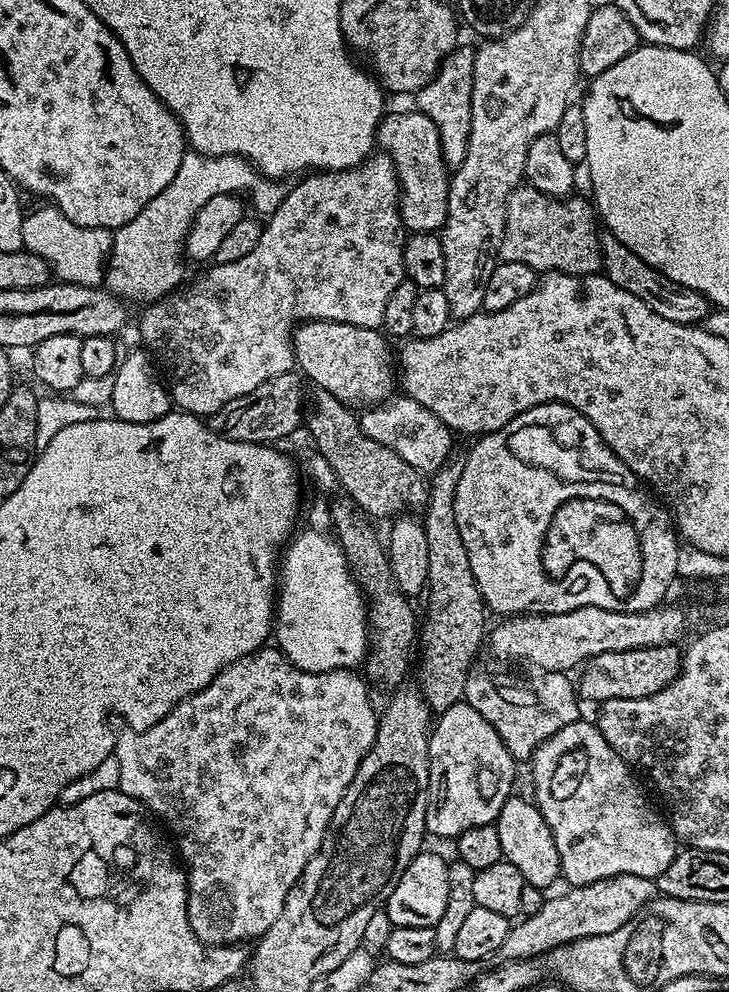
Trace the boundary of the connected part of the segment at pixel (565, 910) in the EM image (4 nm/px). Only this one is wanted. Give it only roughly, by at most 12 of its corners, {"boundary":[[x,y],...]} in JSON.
{"boundary":[[622,874],[572,886],[517,919],[501,961],[540,958],[626,926],[658,895]]}

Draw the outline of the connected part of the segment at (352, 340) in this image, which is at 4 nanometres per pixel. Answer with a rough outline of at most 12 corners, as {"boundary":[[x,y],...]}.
{"boundary":[[305,320],[299,371],[349,406],[382,404],[398,368],[383,331]]}

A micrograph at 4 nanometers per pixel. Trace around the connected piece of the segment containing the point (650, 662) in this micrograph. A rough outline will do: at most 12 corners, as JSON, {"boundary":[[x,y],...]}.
{"boundary":[[676,644],[593,656],[581,697],[646,698],[680,672]]}

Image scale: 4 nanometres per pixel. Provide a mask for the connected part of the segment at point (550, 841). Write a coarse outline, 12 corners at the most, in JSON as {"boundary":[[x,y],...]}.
{"boundary":[[509,796],[495,825],[525,884],[561,879],[558,846],[531,799]]}

